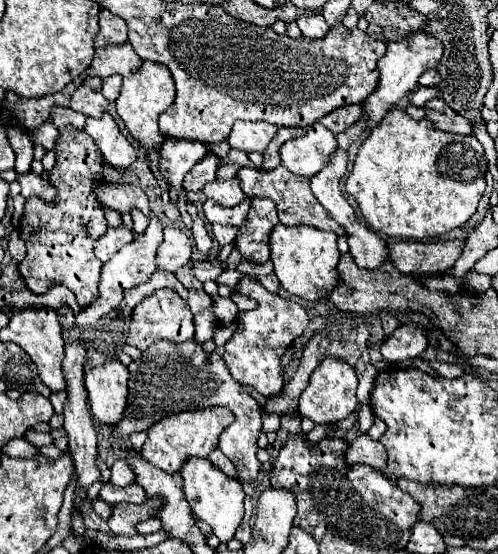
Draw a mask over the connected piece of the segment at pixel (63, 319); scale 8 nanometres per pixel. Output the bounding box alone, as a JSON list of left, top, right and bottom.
[57,306,75,329]

